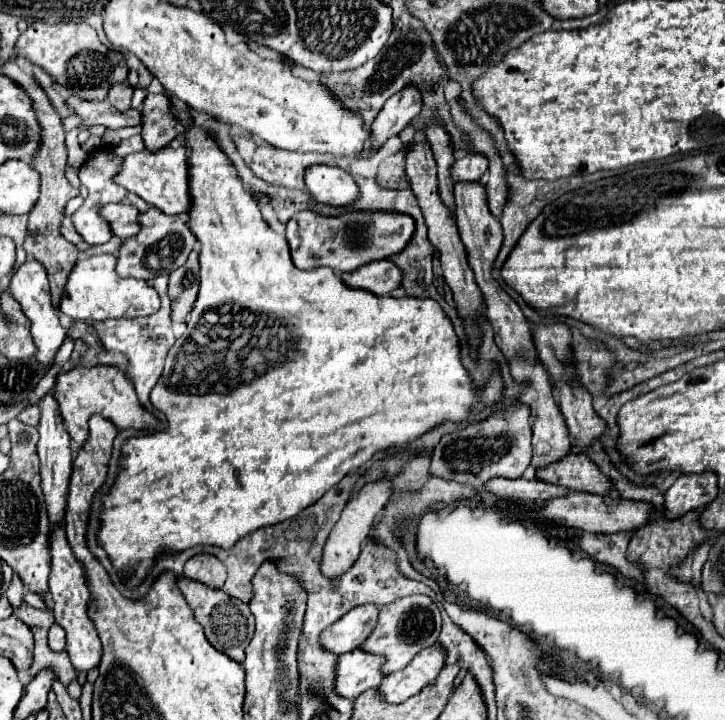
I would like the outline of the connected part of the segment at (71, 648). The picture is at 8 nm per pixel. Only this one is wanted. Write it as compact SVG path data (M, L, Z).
M59 527L59 531L53 531L51 537L51 575L49 575L49 591L53 597L53 613L55 613L55 621L65 629L67 633L67 653L71 659L71 665L75 667L75 671L91 671L93 667L97 667L101 663L101 655L103 655L103 647L99 641L99 635L93 627L93 621L89 619L89 603L91 603L91 591L87 587L87 579L85 579L85 569L81 565L81 561L77 561L77 557L73 555L65 531L63 527Z

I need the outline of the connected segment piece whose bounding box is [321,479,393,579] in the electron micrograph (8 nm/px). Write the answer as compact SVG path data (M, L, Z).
M379 479L373 483L367 483L355 497L349 499L349 503L345 505L339 521L335 523L335 527L331 529L331 535L323 547L323 557L321 557L321 573L327 579L337 579L343 573L347 573L351 569L351 565L357 561L359 551L361 551L361 543L369 539L371 533L371 525L375 521L375 517L383 511L385 503L391 497L391 481L389 479Z

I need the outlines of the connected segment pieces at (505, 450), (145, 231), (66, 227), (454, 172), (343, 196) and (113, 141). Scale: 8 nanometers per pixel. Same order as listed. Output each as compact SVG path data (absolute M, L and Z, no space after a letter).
M515 401L503 413L493 413L483 421L473 423L467 431L443 435L431 457L431 473L449 481L481 489L493 477L517 479L531 463L531 421L529 407Z
M151 207L149 211L139 215L139 233L131 239L125 239L119 247L119 255L117 255L117 267L115 271L123 277L135 277L135 279L143 279L147 283L151 283L155 277L159 277L159 273L171 273L177 267L181 267L193 245L195 245L195 237L191 235L189 227L185 223L181 223L181 217L171 217L171 215L163 215L163 211Z
M63 219L63 223L61 223L61 235L67 239L67 241L71 241L73 245L77 245L77 247L87 247L85 243L83 243L83 239L77 235L77 231L75 231L75 227L73 227L73 223L71 223L71 219Z
M467 153L451 165L451 181L453 183L479 181L479 177L485 171L487 171L487 159L483 155L477 155L477 153Z
M309 167L305 173L305 185L319 203L327 203L333 207L347 207L359 199L357 183L347 171L339 167Z
M136 125L132 127L124 127L117 130L106 130L104 135L102 136L101 148L105 146L115 148L120 144L124 139L140 134L142 130L142 125Z

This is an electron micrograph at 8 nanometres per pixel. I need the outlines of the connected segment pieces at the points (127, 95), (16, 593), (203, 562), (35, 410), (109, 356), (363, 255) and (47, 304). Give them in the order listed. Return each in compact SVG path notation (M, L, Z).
M127 81L113 83L107 93L107 101L119 111L127 111L131 107L131 95L133 95L133 87Z
M15 573L15 575L13 575L13 581L11 581L9 589L7 589L7 599L11 601L11 605L13 605L13 607L19 607L19 603L23 603L23 595L25 595L23 583L21 583L19 575Z
M195 555L185 563L185 577L199 581L211 589L221 589L225 583L225 567L213 555Z
M25 407L19 417L19 421L23 421L25 425L31 425L31 427L37 427L39 425L39 407Z
M103 349L99 355L97 355L99 363L103 365L117 365L117 363L127 363L127 357L121 355L121 353L115 353L115 351L107 351Z
M301 211L287 221L285 237L297 269L315 269L325 265L339 275L395 255L395 251L401 251L407 245L407 239L411 239L413 227L415 223L411 223L411 217L399 213L351 211L339 217L323 217L313 211Z
M27 259L21 267L15 269L13 277L11 277L11 285L9 285L11 295L19 301L23 313L29 317L31 321L31 335L35 339L37 345L37 357L43 359L43 363L53 361L57 349L63 345L65 339L65 329L59 323L59 313L55 313L55 307L51 303L51 295L49 295L49 281L47 281L47 273L45 267L39 265L35 259Z

